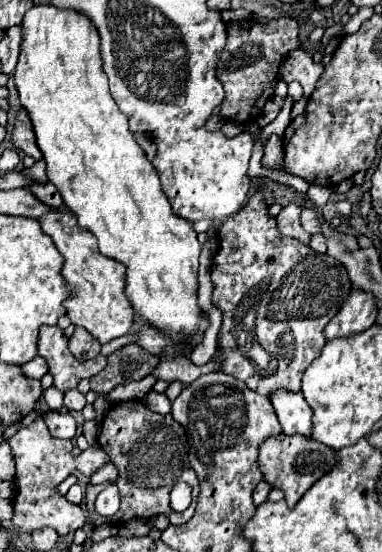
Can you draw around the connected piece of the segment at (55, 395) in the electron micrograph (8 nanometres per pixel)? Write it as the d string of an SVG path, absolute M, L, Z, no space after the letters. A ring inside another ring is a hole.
M50 386L50 388L44 390L44 400L50 406L50 410L58 410L62 406L62 396L64 394L60 390L56 390L54 386Z

